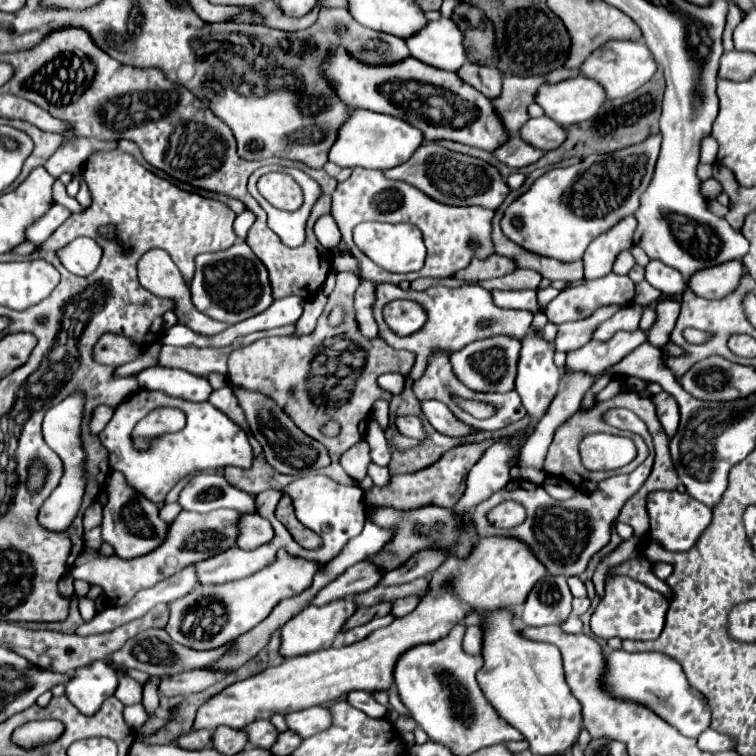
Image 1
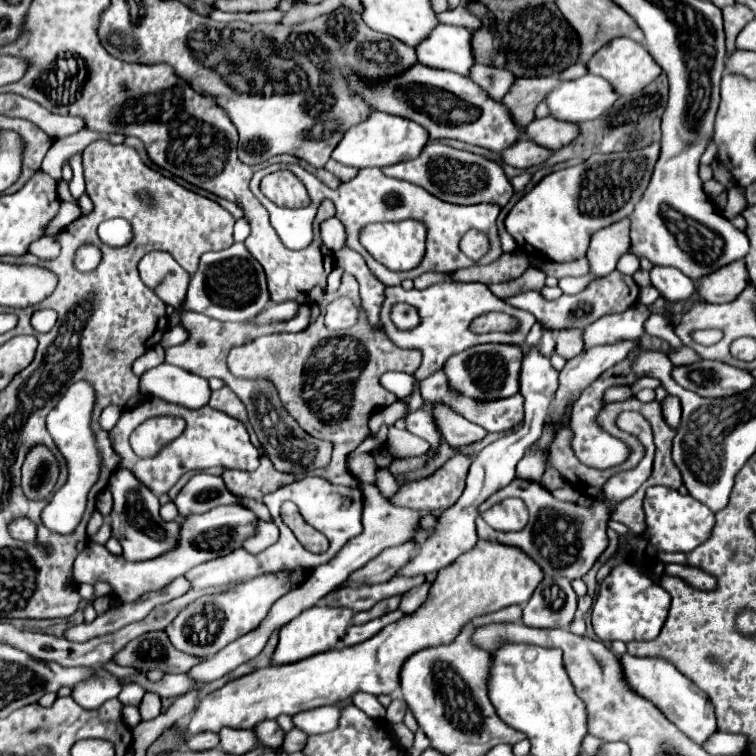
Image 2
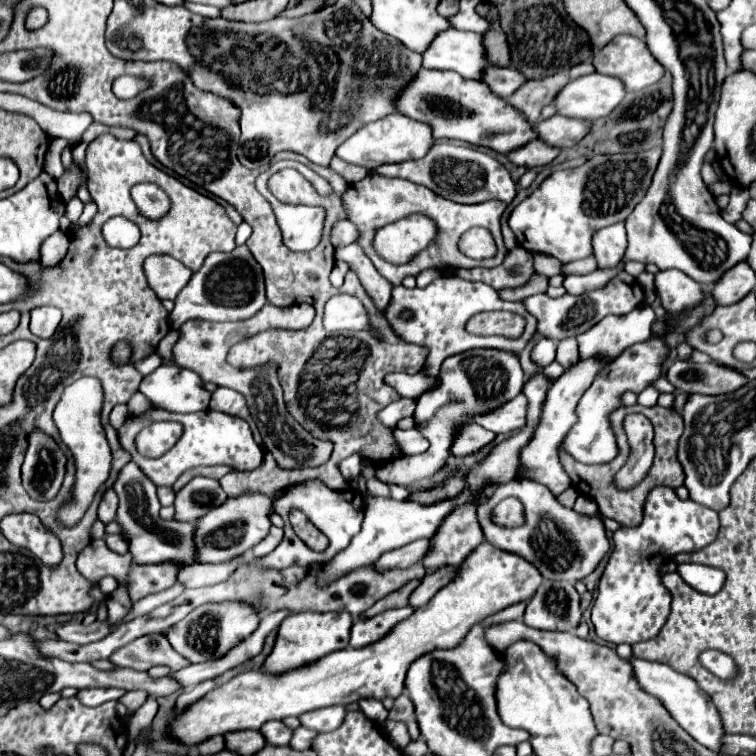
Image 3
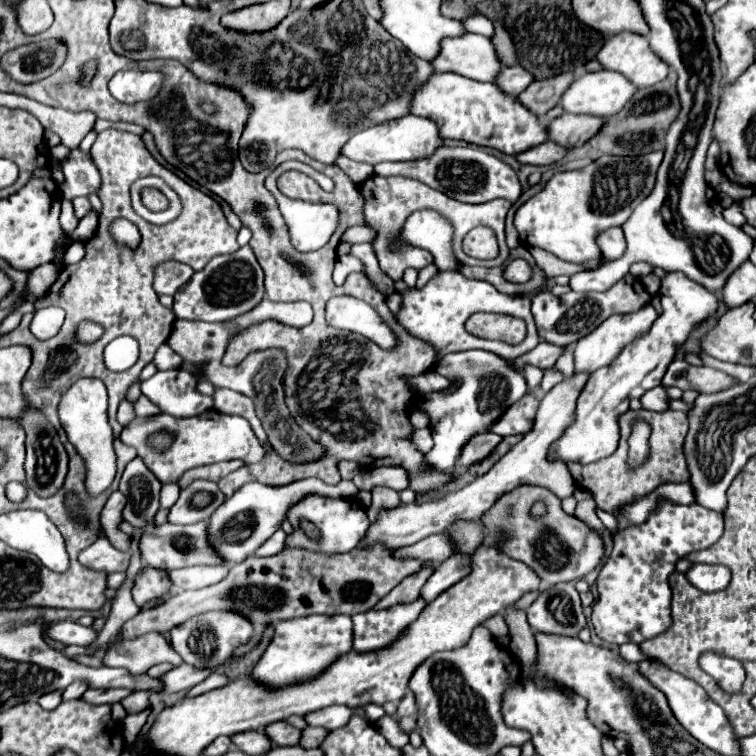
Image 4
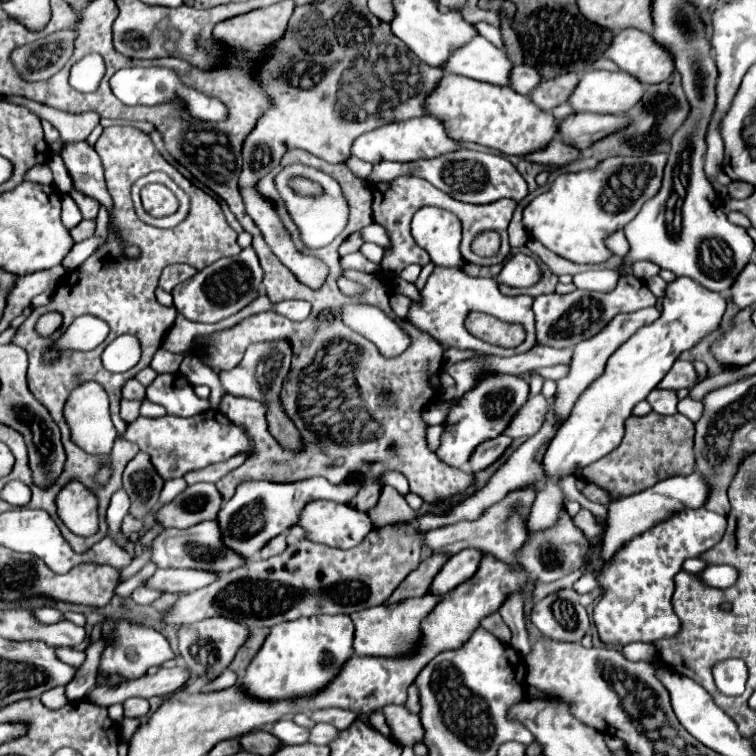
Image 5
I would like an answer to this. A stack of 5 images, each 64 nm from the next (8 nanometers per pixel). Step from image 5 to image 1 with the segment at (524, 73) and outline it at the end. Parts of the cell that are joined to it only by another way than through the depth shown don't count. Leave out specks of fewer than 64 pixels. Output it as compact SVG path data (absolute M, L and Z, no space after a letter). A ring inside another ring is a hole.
M466 62L456 74L458 74L466 84L470 84L470 86L476 88L478 92L482 92L484 96L488 96L488 98L500 96L500 90L502 90L500 78L502 78L502 74L500 74L496 68Z

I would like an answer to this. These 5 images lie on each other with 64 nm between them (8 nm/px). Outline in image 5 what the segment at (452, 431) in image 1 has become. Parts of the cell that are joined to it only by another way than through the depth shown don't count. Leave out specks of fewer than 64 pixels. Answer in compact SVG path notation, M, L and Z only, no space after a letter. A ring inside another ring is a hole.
M500 434L500 436L496 436L496 438L490 438L490 440L478 444L478 446L474 448L468 464L466 464L466 470L470 470L470 472L484 470L486 466L490 466L490 464L506 450L506 446L508 446L510 442L512 442L512 438Z

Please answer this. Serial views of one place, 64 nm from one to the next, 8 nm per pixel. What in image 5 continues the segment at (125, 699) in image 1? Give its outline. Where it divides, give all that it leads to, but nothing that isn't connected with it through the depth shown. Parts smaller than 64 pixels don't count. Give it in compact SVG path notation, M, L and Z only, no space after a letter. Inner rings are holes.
M128 698L124 702L124 716L130 716L130 718L146 718L150 710L150 704L146 698Z

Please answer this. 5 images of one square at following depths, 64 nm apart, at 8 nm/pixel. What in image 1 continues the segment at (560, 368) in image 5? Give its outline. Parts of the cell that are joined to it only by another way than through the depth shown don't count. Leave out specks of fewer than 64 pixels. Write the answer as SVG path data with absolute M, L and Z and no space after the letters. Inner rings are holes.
M614 304L612 306L602 306L592 316L588 316L584 320L560 324L558 334L556 334L556 350L558 352L568 352L568 350L576 350L576 348L584 346L588 340L592 340L592 334L596 330L596 326L602 324L604 320L608 320L616 310L620 310L620 306L614 306Z

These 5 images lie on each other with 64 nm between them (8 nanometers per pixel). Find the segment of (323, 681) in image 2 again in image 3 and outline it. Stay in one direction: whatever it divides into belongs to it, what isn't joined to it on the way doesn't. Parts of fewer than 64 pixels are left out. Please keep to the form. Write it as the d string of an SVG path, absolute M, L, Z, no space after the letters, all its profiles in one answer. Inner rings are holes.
M488 542L478 544L474 552L470 552L456 568L456 578L442 586L424 608L418 608L410 618L396 624L396 628L392 628L392 632L378 642L364 648L348 646L326 654L312 664L282 674L262 670L240 672L230 682L214 688L194 706L184 710L172 724L170 732L184 746L188 746L190 752L194 752L194 746L210 736L234 730L258 730L268 720L300 716L332 704L350 704L360 696L372 696L376 700L386 696L398 698L404 690L404 676L412 660L436 648L454 648L472 624L478 624L482 618L492 616L516 602L530 600L540 582L540 572L522 556L500 550Z

